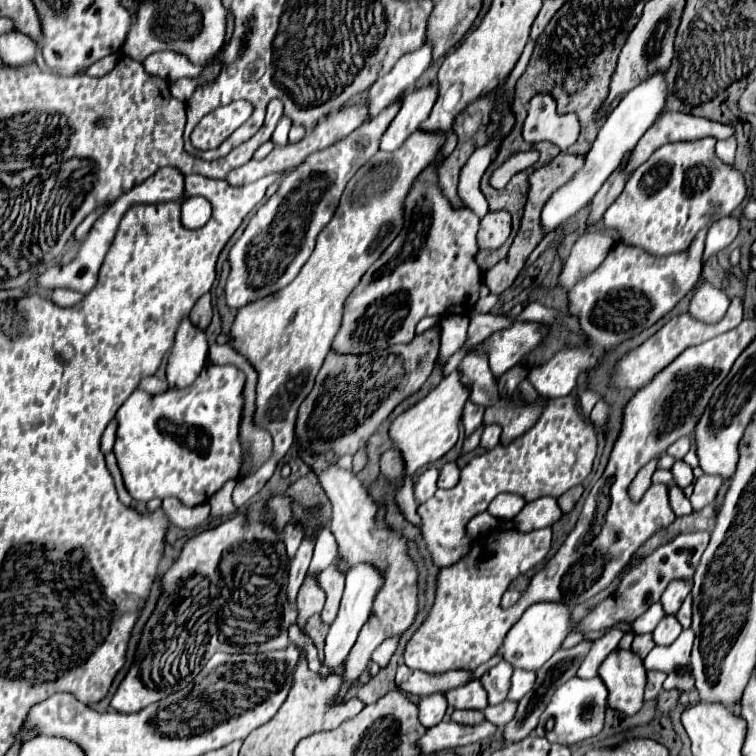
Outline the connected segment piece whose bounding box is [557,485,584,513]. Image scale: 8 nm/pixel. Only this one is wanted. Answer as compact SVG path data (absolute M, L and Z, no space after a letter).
M577 485L569 489L562 496L560 496L557 500L562 512L563 513L570 512L574 508L577 501L582 496L583 492L584 487L582 485Z

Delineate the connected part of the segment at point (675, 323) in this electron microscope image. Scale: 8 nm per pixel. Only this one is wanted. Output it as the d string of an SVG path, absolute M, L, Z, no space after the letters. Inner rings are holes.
M732 298L731 306L725 314L725 318L719 322L719 324L705 324L705 322L699 322L695 320L693 316L689 314L681 314L681 316L675 316L671 318L655 336L651 336L645 344L641 344L637 350L629 352L627 356L623 356L623 360L617 364L617 370L615 370L615 376L613 376L613 384L617 388L641 388L645 386L659 370L663 370L665 366L669 366L685 348L689 346L697 346L713 336L719 336L731 328L735 328L739 322L743 320L743 306L741 306L741 298Z

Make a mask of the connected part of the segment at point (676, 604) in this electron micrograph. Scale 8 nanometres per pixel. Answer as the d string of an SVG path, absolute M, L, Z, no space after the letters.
M673 582L667 586L667 590L663 592L661 596L661 606L663 606L663 612L667 616L673 616L677 614L677 610L681 608L685 596L689 594L691 586L685 586L685 582Z

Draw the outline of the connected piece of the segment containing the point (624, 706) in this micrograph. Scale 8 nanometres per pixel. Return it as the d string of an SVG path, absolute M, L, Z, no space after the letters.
M615 650L601 666L599 678L609 690L609 708L633 716L643 706L645 668L643 660L631 650Z

